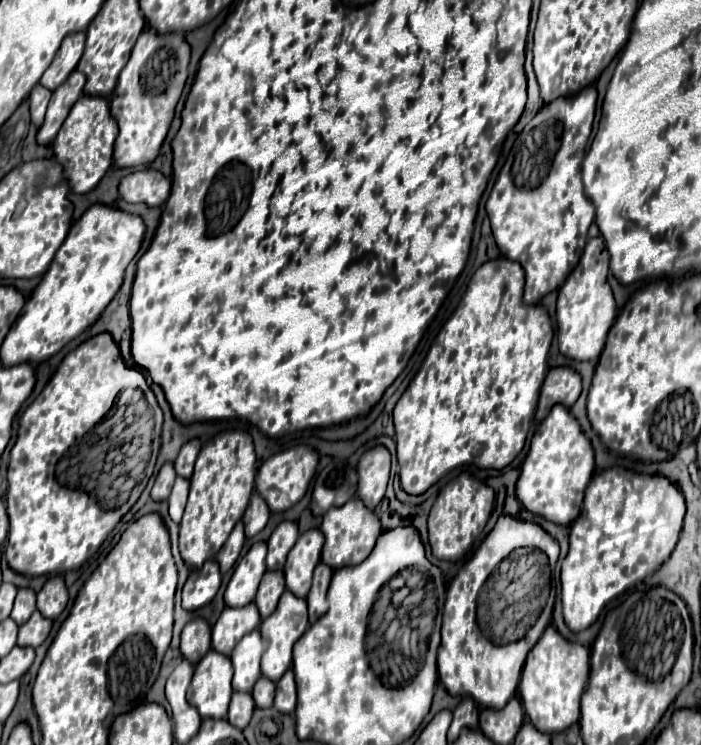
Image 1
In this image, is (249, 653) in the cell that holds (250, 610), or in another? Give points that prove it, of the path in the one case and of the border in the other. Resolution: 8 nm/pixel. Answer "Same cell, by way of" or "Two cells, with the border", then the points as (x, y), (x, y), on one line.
Two cells, with the border (230, 657), (238, 642), (246, 634), (249, 634), (252, 630), (259, 629)

